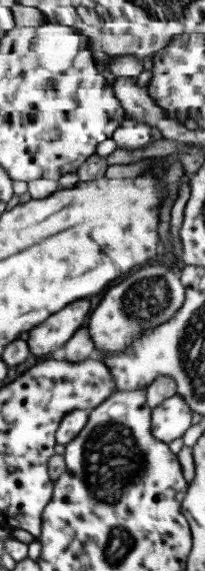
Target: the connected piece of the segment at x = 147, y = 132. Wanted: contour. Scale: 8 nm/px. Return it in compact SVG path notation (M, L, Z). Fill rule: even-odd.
M126 116L120 128L112 133L111 139L115 142L117 149L132 151L142 149L148 143L161 140L163 137L160 131L152 126L128 120Z

